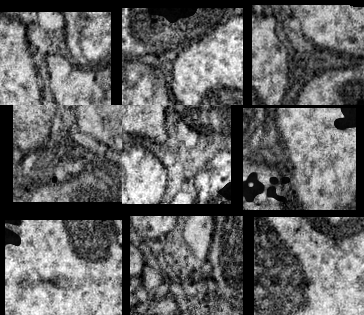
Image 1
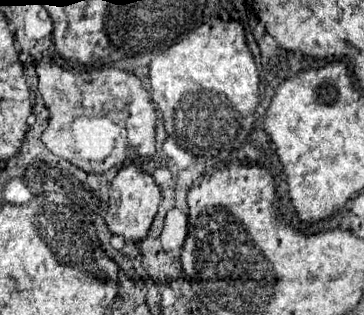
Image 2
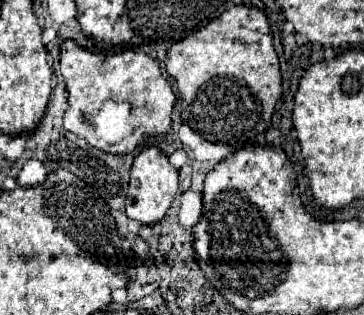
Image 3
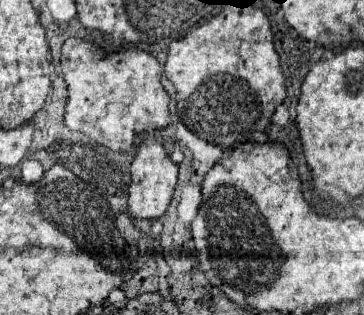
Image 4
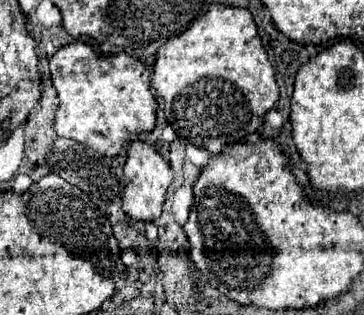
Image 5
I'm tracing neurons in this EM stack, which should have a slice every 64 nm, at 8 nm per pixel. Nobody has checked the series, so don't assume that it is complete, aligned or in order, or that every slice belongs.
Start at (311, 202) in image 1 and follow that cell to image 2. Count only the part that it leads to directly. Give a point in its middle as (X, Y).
(328, 139)

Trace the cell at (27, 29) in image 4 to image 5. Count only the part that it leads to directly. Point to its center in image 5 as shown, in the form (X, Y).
(2, 82)

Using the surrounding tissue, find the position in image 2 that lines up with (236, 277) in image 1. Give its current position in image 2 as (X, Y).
(213, 283)

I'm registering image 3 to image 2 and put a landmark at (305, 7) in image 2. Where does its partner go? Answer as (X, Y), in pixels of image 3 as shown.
(329, 0)

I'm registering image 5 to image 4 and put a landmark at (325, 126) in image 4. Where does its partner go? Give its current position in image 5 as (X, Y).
(316, 126)

